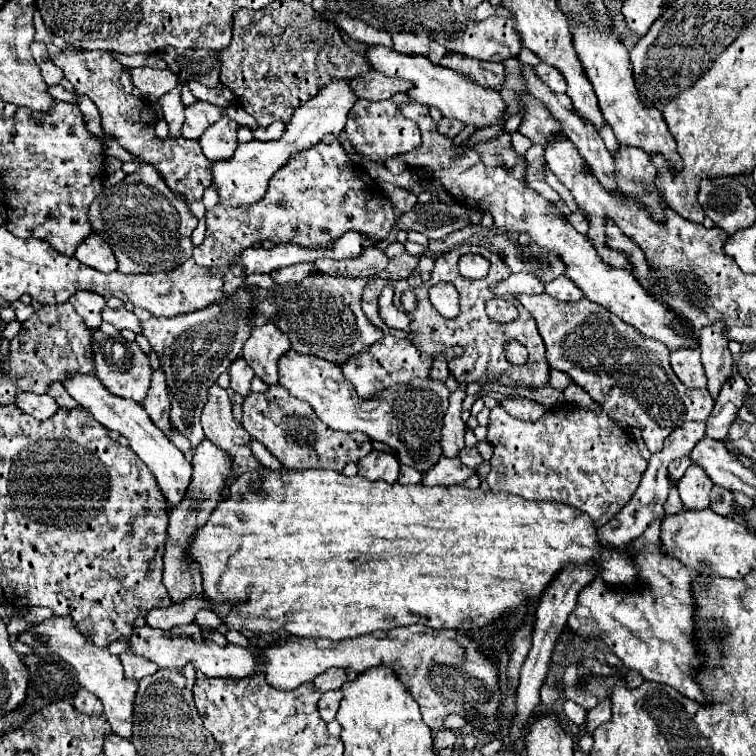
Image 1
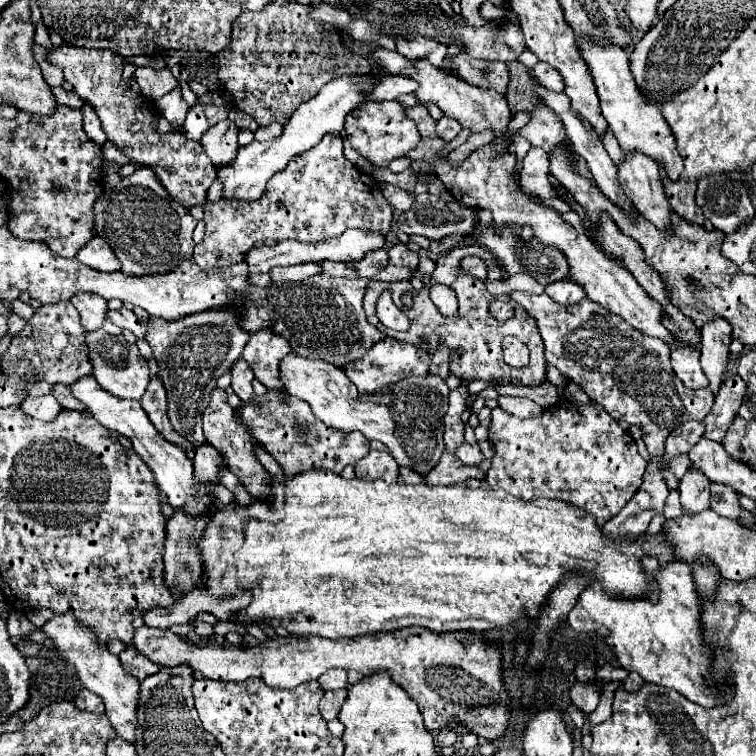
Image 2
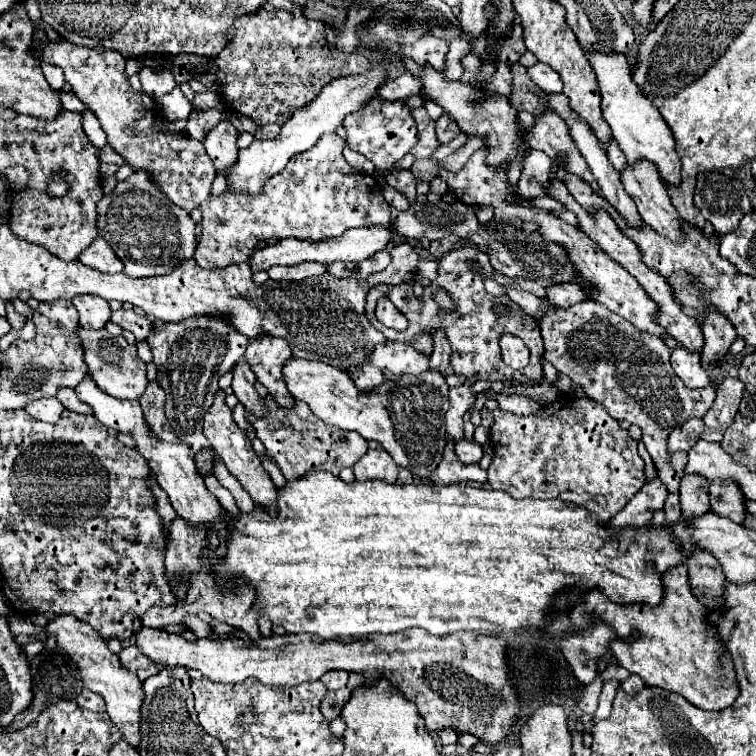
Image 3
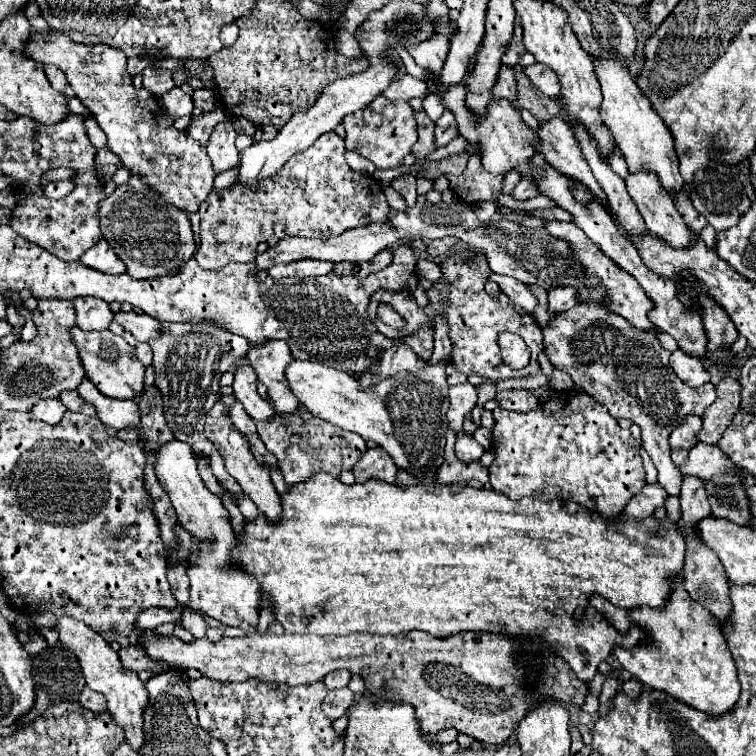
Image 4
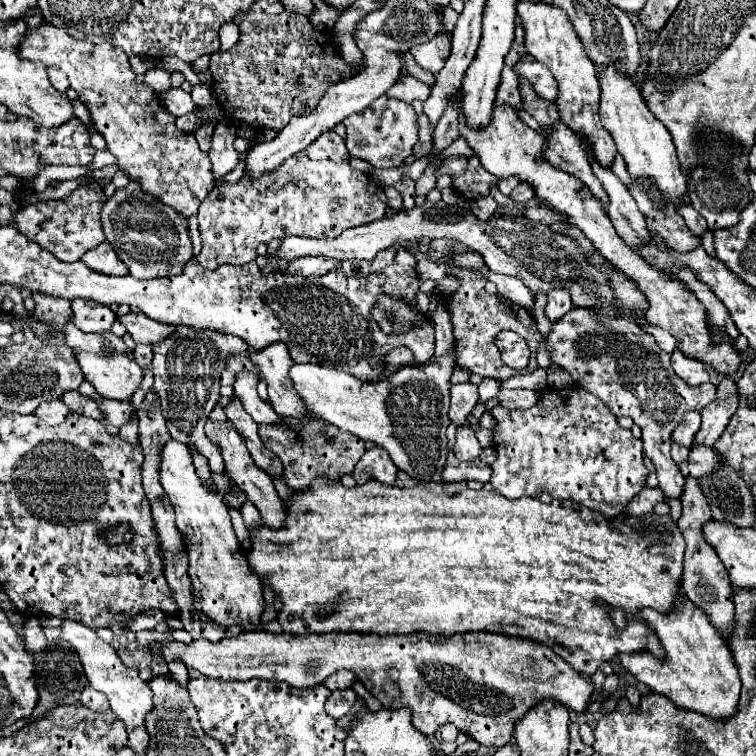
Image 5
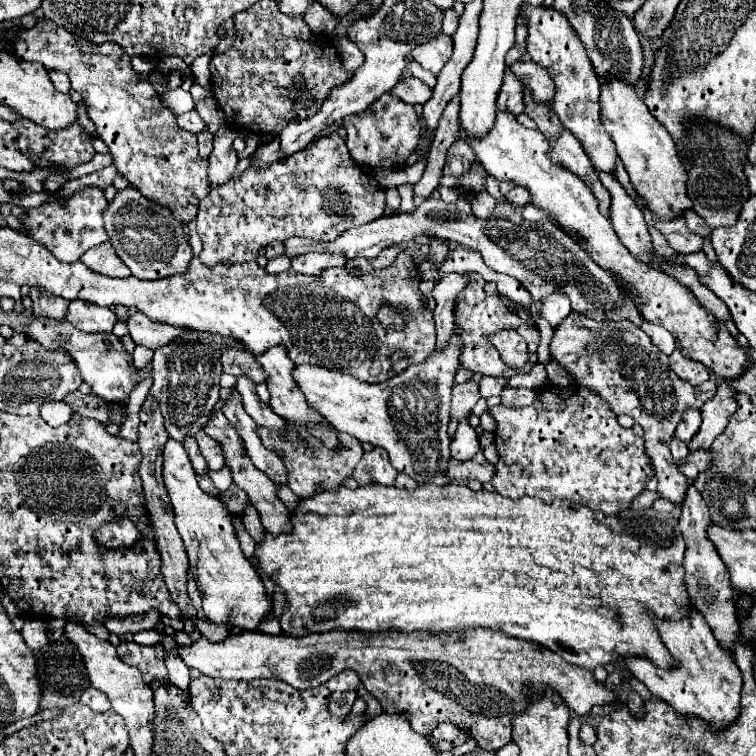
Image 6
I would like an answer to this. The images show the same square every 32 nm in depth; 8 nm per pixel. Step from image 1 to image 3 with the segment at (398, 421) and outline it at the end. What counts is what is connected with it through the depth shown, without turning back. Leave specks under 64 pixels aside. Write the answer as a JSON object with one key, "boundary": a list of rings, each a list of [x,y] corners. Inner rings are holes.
{"boundary":[[[290,356],[282,368],[282,378],[288,392],[306,402],[322,422],[378,440],[398,466],[416,472],[424,482],[440,464],[446,446],[444,416],[448,410],[448,384],[440,372],[428,370],[424,376],[404,376],[404,380],[382,384],[376,392],[358,392],[344,370],[326,362]]]}

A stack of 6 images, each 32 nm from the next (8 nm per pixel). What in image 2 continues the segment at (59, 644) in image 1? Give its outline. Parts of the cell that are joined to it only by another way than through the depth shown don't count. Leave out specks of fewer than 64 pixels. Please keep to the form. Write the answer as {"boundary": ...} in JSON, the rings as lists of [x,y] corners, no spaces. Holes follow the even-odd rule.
{"boundary":[[[54,616],[50,618],[40,632],[44,632],[52,642],[54,642],[54,650],[58,654],[62,654],[78,672],[78,678],[82,682],[84,688],[88,688],[90,692],[98,694],[104,700],[106,706],[106,716],[112,724],[112,728],[116,730],[116,734],[124,740],[134,742],[134,728],[136,728],[136,704],[138,704],[138,688],[140,682],[132,676],[126,676],[126,672],[122,670],[122,664],[118,660],[118,656],[112,656],[108,652],[106,646],[100,646],[92,632],[88,628],[80,628],[80,624],[76,624],[74,616]]]}

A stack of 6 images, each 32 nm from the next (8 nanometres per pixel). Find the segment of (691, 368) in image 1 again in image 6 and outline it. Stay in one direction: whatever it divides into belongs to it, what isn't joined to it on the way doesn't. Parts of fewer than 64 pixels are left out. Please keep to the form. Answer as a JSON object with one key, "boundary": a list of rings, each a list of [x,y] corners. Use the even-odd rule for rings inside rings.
{"boundary":[[[680,350],[672,352],[670,368],[678,374],[678,378],[690,382],[692,386],[698,386],[698,384],[708,380],[708,370],[704,368],[704,364],[700,364],[696,360],[688,360],[686,356],[682,356]]]}

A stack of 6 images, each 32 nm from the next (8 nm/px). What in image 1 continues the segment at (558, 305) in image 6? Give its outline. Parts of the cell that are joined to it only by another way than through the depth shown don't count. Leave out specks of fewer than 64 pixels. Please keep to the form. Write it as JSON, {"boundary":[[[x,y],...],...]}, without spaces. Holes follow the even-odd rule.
{"boundary":[[[560,276],[552,282],[548,282],[546,284],[546,294],[550,294],[556,300],[562,300],[562,302],[574,302],[574,300],[580,300],[584,296],[580,292],[580,288],[566,276]]]}

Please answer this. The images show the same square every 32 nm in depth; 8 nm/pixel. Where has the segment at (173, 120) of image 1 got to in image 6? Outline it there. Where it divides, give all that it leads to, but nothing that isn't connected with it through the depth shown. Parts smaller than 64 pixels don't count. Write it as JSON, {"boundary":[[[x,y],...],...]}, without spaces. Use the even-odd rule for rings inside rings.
{"boundary":[[[182,88],[168,90],[168,92],[164,92],[160,98],[162,98],[162,104],[164,104],[172,114],[176,114],[176,116],[194,110],[194,100],[192,100],[190,92],[184,92]]]}

